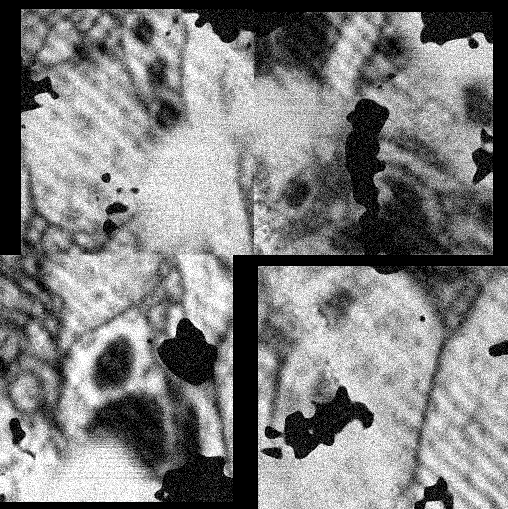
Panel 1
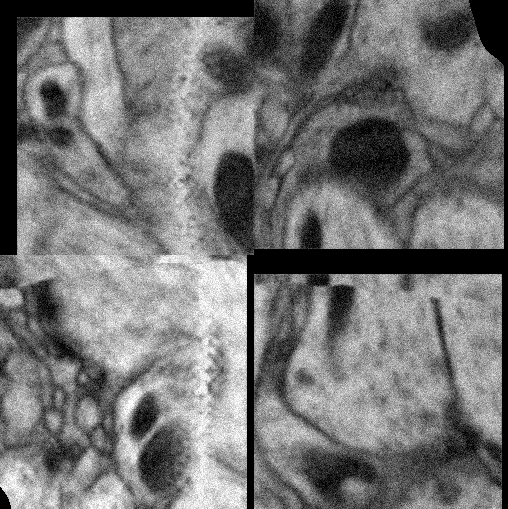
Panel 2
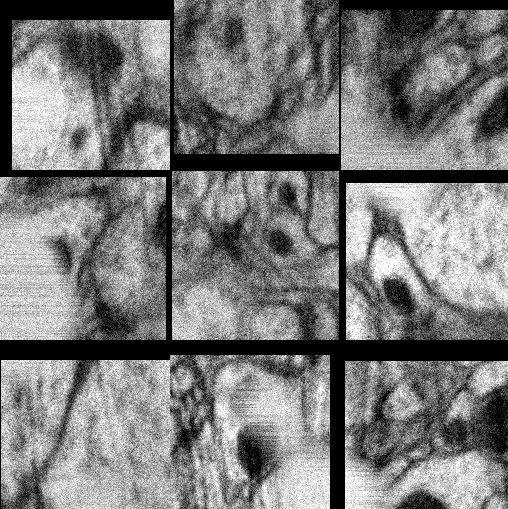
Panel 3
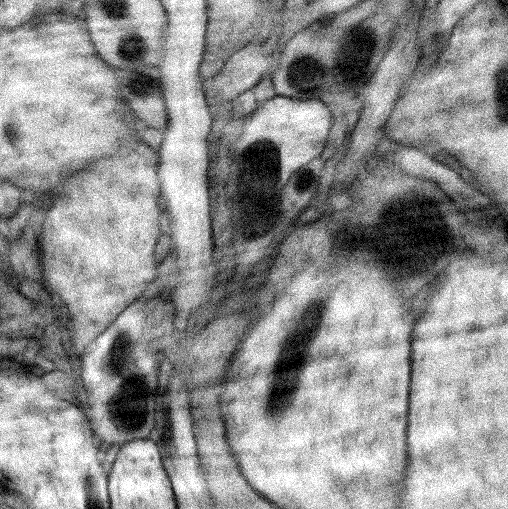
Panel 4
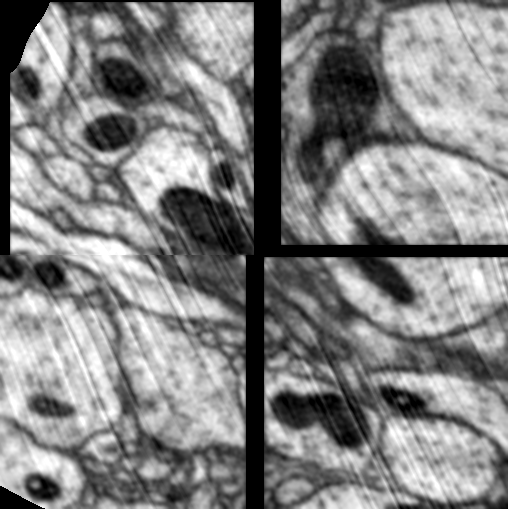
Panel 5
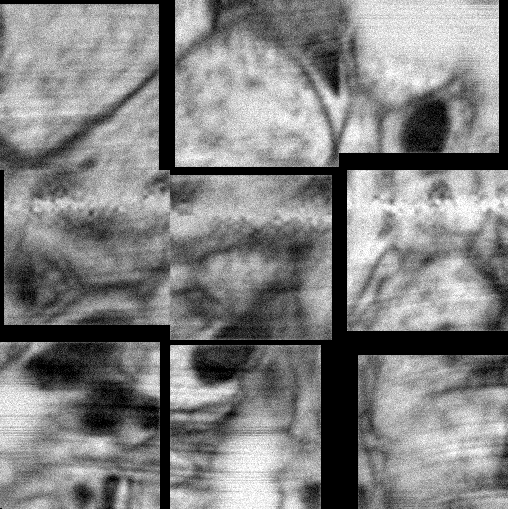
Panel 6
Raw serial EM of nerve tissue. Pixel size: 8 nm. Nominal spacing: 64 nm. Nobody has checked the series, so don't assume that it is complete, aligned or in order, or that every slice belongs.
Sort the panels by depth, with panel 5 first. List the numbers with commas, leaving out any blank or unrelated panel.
5, 4, 1, 2, 6, 3

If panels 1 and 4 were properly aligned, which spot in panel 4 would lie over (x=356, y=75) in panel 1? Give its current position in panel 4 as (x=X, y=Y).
(x=393, y=88)

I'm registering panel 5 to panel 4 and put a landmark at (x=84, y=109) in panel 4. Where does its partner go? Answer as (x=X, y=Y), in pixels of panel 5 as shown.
(x=59, y=334)

